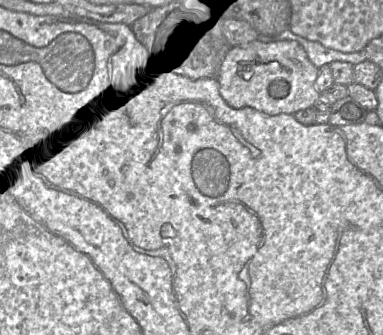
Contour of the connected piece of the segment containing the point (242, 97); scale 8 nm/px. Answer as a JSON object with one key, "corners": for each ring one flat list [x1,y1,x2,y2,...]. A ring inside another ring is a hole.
{"corners":[[253,41,233,46,226,53,217,75,219,92,235,109,251,107,268,115,295,114,313,107,320,98,315,86,319,69,296,41]]}

